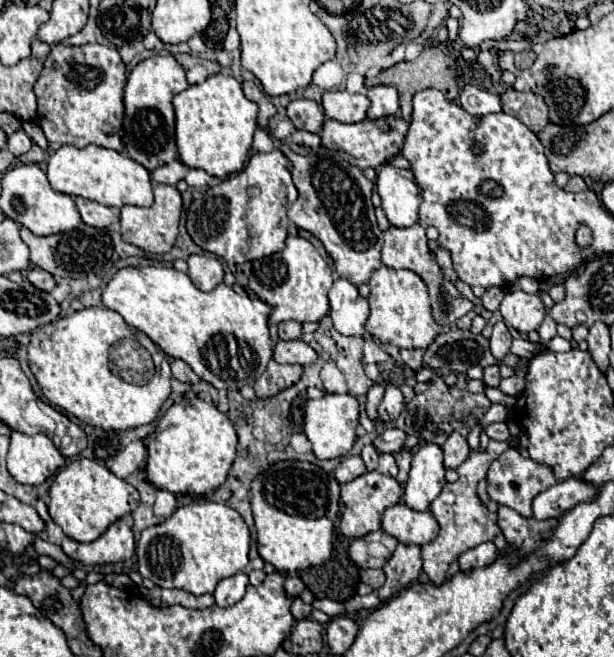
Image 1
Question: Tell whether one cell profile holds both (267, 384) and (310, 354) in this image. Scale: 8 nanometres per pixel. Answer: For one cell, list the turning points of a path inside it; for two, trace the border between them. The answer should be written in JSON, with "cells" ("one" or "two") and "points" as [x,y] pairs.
{"cells":"two","points":[[273,359],[275,360],[275,362],[278,362],[279,364],[300,364],[304,367]]}

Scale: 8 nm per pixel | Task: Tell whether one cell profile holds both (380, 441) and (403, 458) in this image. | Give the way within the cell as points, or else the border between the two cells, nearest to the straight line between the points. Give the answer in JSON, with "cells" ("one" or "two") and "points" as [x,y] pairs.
{"cells":"two","points":[[393,455],[395,454],[395,452],[400,452],[405,448]]}

